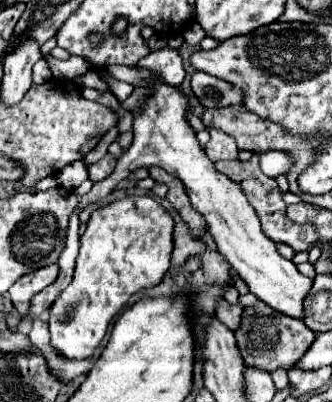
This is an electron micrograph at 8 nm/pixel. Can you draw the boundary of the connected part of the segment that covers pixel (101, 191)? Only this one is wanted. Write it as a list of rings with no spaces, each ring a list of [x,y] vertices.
[[[157,76],[153,80],[151,88],[153,88],[155,94],[147,100],[143,114],[135,114],[135,122],[133,122],[133,136],[135,138],[133,138],[131,148],[117,160],[117,166],[115,166],[111,176],[107,176],[103,182],[95,184],[87,194],[79,196],[79,204],[69,218],[65,250],[59,258],[59,268],[61,268],[59,276],[51,286],[41,290],[33,298],[29,318],[37,318],[43,310],[49,310],[51,300],[55,300],[57,294],[63,292],[67,284],[71,284],[75,258],[77,258],[77,252],[79,252],[79,234],[77,234],[79,212],[89,204],[101,202],[133,170],[137,170],[141,166],[145,166],[145,168],[161,166],[169,174],[183,180],[193,208],[199,214],[203,214],[203,218],[207,220],[209,234],[213,236],[213,242],[215,242],[217,250],[225,256],[225,260],[231,264],[231,268],[247,282],[249,292],[255,294],[259,300],[267,302],[271,308],[279,310],[281,314],[303,320],[305,318],[303,300],[309,294],[309,290],[313,286],[313,280],[303,276],[291,260],[285,260],[283,256],[279,256],[279,252],[275,248],[275,242],[271,242],[271,238],[267,238],[261,232],[259,218],[257,218],[255,210],[249,206],[245,194],[239,190],[239,186],[235,186],[235,182],[231,182],[227,176],[223,176],[221,172],[215,170],[213,162],[207,158],[207,154],[199,146],[199,142],[195,138],[195,130],[185,120],[185,112],[189,108],[189,102],[183,96],[183,92],[179,88],[159,86]]]

